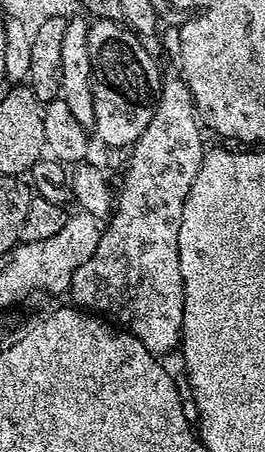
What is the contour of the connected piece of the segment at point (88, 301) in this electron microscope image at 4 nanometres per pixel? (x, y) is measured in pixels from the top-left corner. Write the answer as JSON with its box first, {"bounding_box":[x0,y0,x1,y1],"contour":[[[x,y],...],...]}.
{"bounding_box":[67,72,207,356],"contour":[[[173,72],[173,74],[166,73],[161,80],[161,90],[157,93],[157,107],[151,116],[151,124],[147,124],[147,128],[143,128],[143,136],[139,136],[139,140],[133,143],[131,147],[131,153],[128,155],[128,163],[123,170],[125,183],[122,184],[121,190],[119,186],[119,193],[115,198],[115,209],[104,223],[101,239],[99,240],[99,248],[95,248],[91,260],[87,260],[87,264],[83,264],[75,272],[73,285],[67,291],[68,297],[73,297],[71,302],[74,307],[112,320],[120,329],[134,334],[143,344],[143,348],[147,348],[152,354],[158,356],[169,354],[172,350],[174,353],[181,345],[183,308],[185,307],[185,285],[183,284],[183,268],[179,264],[179,228],[183,224],[183,208],[185,207],[187,196],[191,192],[191,184],[195,184],[195,176],[199,176],[199,168],[207,157],[207,146],[201,143],[201,130],[203,131],[203,126],[199,121],[197,106],[193,103],[193,97],[187,88],[185,79],[177,72]]]}

